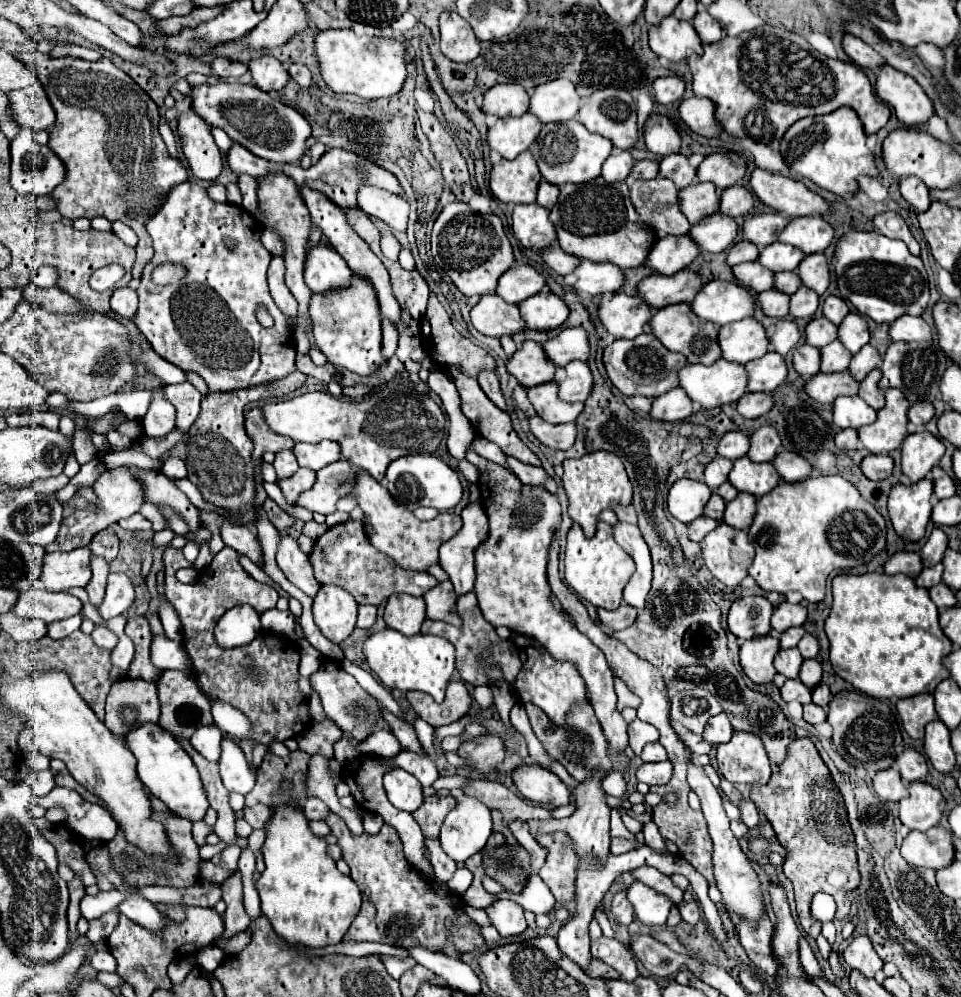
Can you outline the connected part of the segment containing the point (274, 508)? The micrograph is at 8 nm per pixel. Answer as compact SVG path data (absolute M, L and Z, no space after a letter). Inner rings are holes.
M266 499L264 501L264 511L266 511L266 515L268 515L268 519L272 521L272 525L282 533L282 531L286 531L286 529L290 529L296 521L294 521L294 517L290 517L288 513L284 513L272 499Z

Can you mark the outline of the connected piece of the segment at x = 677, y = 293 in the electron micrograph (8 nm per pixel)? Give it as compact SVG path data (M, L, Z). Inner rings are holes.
M680 269L678 273L672 273L672 275L652 273L638 285L638 295L652 309L662 309L666 305L694 301L702 285L704 285L702 275L688 269Z

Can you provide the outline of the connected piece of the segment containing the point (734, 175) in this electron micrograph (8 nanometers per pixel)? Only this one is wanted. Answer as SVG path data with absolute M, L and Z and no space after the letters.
M714 153L700 163L698 181L710 181L718 189L726 189L746 175L746 167L746 159L738 153Z

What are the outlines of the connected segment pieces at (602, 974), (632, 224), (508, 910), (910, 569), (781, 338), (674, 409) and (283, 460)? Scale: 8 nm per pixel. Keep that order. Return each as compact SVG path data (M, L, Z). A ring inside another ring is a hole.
M592 959L590 961L590 969L586 969L586 973L592 975L592 977L596 977L596 979L618 979L620 977L616 969L612 969L610 965L606 965L600 959Z
M602 177L588 183L566 183L560 187L558 205L550 211L550 219L558 233L558 243L566 253L590 261L610 261L622 269L644 265L656 235L640 221L630 203L626 183L606 183Z
M510 899L494 901L490 907L486 907L486 913L502 937L520 935L528 927L524 919L524 909Z
M898 551L894 553L886 565L884 565L884 573L888 575L896 575L896 573L904 573L908 577L918 577L918 573L922 571L922 559L918 553L908 553L908 551Z
M780 319L776 323L774 335L770 335L772 347L776 353L786 355L790 349L794 349L802 339L802 331L794 319Z
M676 387L670 393L664 393L664 395L656 397L654 405L652 405L652 411L650 411L650 415L654 419L672 421L672 423L674 421L684 421L692 413L694 413L694 403L682 387Z
M278 451L274 467L278 473L278 481L282 481L286 477L292 477L298 471L298 461L296 461L292 451Z

